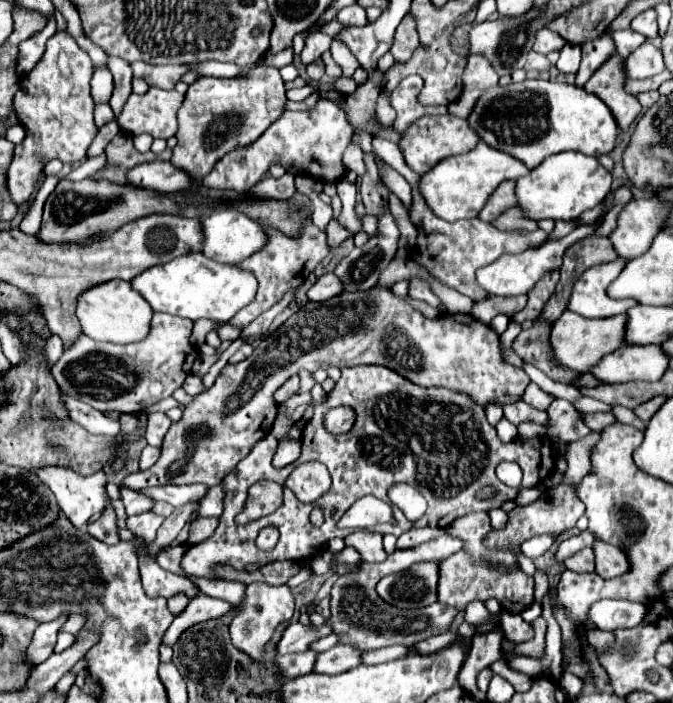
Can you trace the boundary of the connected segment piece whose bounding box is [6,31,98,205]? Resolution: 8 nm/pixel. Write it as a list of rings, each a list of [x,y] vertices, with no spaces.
[[[68,31],[54,33],[42,59],[22,79],[20,91],[14,97],[16,115],[26,129],[26,139],[14,149],[14,159],[6,171],[6,187],[16,205],[30,199],[34,183],[50,159],[76,163],[86,159],[86,151],[94,139],[94,99],[90,95],[90,79],[94,65],[90,57],[74,43]]]

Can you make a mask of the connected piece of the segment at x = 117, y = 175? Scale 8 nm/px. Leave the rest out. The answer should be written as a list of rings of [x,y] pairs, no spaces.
[[[120,131],[114,139],[112,139],[112,153],[110,153],[110,159],[108,159],[108,169],[104,171],[98,171],[94,177],[96,179],[108,179],[108,181],[126,181],[124,179],[124,173],[128,169],[132,169],[134,165],[138,163],[144,163],[144,161],[154,161],[154,159],[166,159],[170,161],[170,155],[172,151],[166,149],[164,153],[160,153],[158,157],[154,153],[138,153],[132,145],[132,137],[124,131]]]

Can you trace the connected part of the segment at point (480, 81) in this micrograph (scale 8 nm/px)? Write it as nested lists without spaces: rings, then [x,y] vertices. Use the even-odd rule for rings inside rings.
[[[470,55],[468,57],[468,65],[464,69],[462,79],[464,79],[466,87],[474,87],[474,89],[480,89],[480,91],[498,85],[498,73],[480,55]]]

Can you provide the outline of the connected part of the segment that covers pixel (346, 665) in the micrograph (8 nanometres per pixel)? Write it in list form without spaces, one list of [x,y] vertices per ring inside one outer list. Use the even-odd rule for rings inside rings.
[[[336,645],[330,651],[318,653],[314,673],[324,675],[338,675],[344,671],[350,671],[360,665],[360,651],[352,649],[348,645]]]

